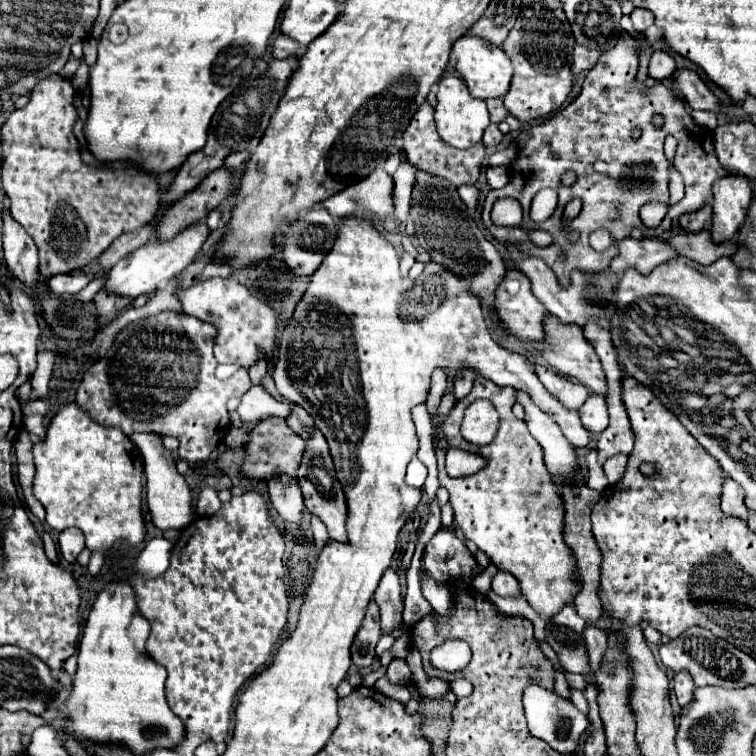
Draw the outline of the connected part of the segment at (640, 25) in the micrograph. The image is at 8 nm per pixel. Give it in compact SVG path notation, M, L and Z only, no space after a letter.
M634 8L630 18L634 24L634 30L638 30L638 32L644 32L648 26L654 24L654 14L650 10L644 10L644 8Z

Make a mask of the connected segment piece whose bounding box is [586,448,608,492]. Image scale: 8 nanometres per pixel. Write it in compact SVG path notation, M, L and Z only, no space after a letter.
M590 448L588 454L586 454L586 464L588 464L588 472L590 472L588 486L592 486L594 490L602 492L602 490L608 486L608 480L606 480L606 476L604 476L602 466L600 466L598 460L596 460L596 454L598 454L598 452L596 452L594 448Z

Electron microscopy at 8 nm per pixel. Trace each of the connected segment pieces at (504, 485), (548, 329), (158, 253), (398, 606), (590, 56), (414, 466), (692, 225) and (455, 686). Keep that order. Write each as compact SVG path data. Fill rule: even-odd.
M484 376L474 378L472 392L452 406L440 428L446 436L446 448L452 446L478 452L484 456L486 466L472 476L450 478L444 470L446 448L434 446L438 458L438 480L440 486L450 492L454 522L462 530L464 538L472 540L498 570L512 572L518 578L528 604L538 614L548 618L560 612L564 604L572 602L572 594L576 594L576 578L572 578L572 552L562 540L564 508L560 494L556 494L556 486L552 486L540 444L528 432L526 422L512 414L514 402L516 388L496 386ZM478 398L488 398L492 404L496 404L500 414L500 428L496 438L486 444L484 450L466 442L460 434L464 410Z
M548 314L548 318L544 318L544 342L542 344L544 344L542 356L558 374L574 376L580 384L584 384L594 394L606 394L606 378L602 372L602 364L600 364L592 344L588 344L588 340L584 338L582 328L578 324L568 326L568 324L560 322L556 316Z
M192 224L182 234L178 234L170 242L148 242L136 252L128 254L128 258L122 258L106 276L106 282L102 290L106 290L110 296L124 296L130 300L136 300L142 294L154 292L156 288L170 282L176 274L180 274L198 254L202 244L208 238L208 226L206 224Z
M386 570L376 592L374 600L380 606L380 620L382 620L382 634L392 634L392 630L400 628L404 624L402 620L402 588L398 574L394 570Z
M576 46L574 48L574 56L572 56L572 66L570 66L574 78L578 78L580 74L588 72L598 62L598 56L600 56L600 52L596 52L596 50L588 50L584 46Z
M414 458L410 464L408 464L408 472L406 472L406 478L404 482L408 486L414 486L414 488L422 488L424 486L424 480L426 480L426 466Z
M704 206L704 210L696 210L696 214L684 214L684 218L680 218L680 226L688 234L698 234L710 224L710 218L712 218L712 208Z
M454 680L450 682L450 690L460 698L460 696L468 696L472 694L472 684L468 680Z

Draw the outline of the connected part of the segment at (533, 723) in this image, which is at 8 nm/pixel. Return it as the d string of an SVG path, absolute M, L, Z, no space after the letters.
M532 682L524 688L524 698L522 700L524 700L526 720L528 720L528 730L530 730L532 736L544 740L546 744L550 744L560 754L570 754L578 748L578 740L588 726L588 718L586 718L584 712L580 712L572 704L572 700L566 700L566 698L558 696L556 692L546 690L536 682Z

